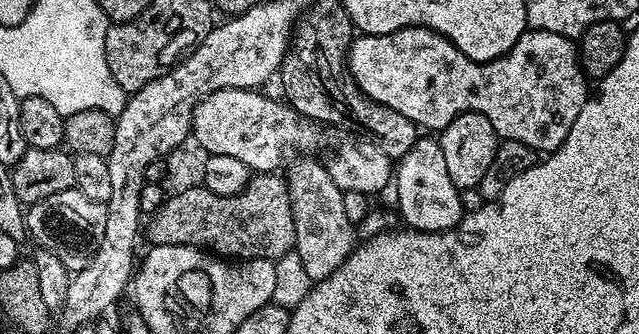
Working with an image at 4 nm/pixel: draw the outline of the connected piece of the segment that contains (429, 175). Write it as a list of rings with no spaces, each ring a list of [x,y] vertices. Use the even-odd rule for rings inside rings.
[[[426,134],[417,140],[396,164],[396,183],[398,202],[396,211],[402,215],[407,229],[415,232],[448,232],[462,221],[460,189],[448,175],[448,166],[444,163],[444,150],[433,135]]]

